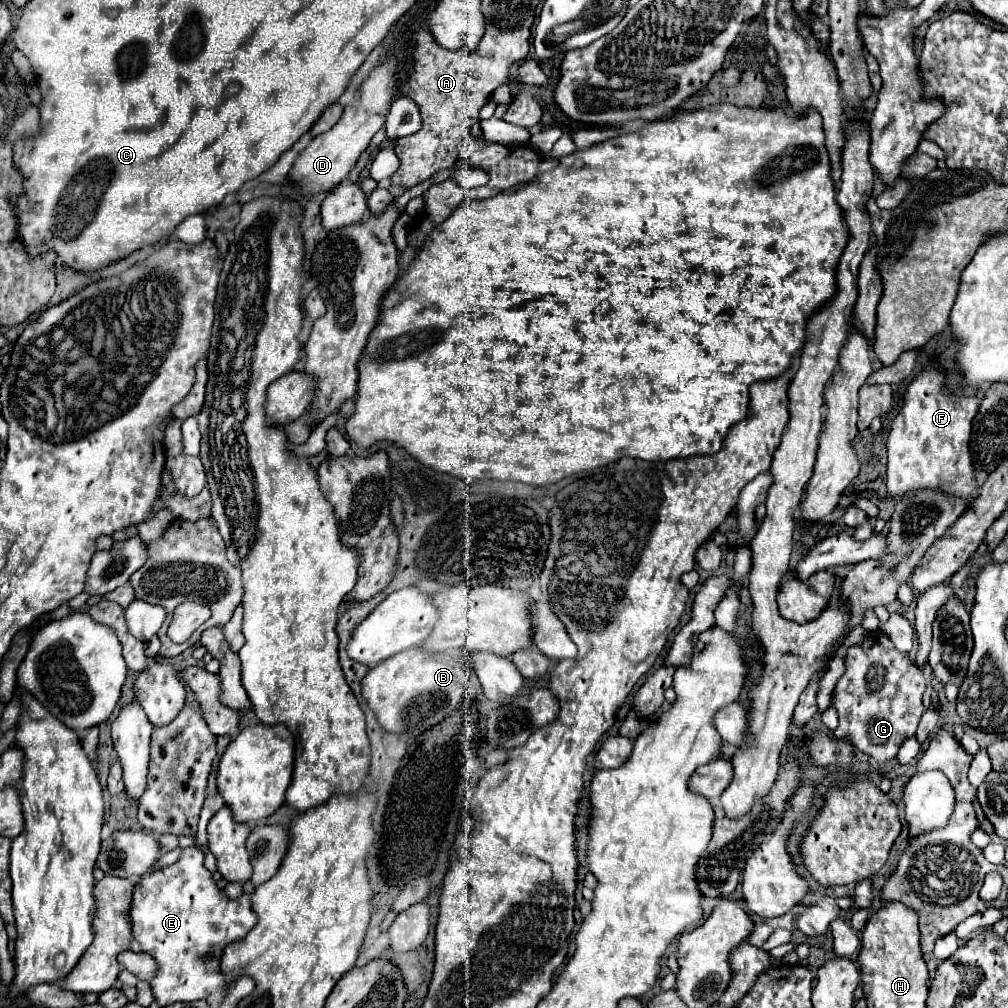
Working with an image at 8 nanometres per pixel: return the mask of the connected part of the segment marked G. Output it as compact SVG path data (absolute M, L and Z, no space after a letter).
M868 632L860 646L848 650L846 672L834 690L834 706L840 718L834 736L848 736L860 752L880 764L894 760L902 742L916 734L918 720L924 712L924 688L926 680L916 662L908 654L898 652L884 632Z

